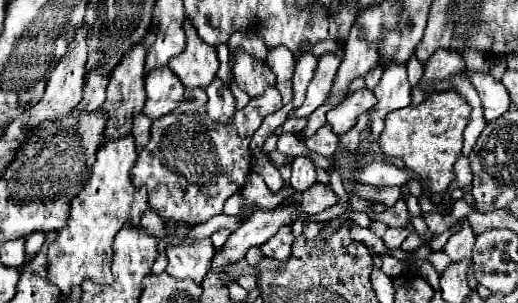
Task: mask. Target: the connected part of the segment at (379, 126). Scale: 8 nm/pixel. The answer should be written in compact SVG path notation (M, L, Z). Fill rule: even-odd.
M390 64L390 68L384 68L384 76L374 88L374 96L378 98L378 102L370 114L370 132L372 138L378 140L380 132L384 130L384 116L398 108L410 106L410 84L406 64Z

